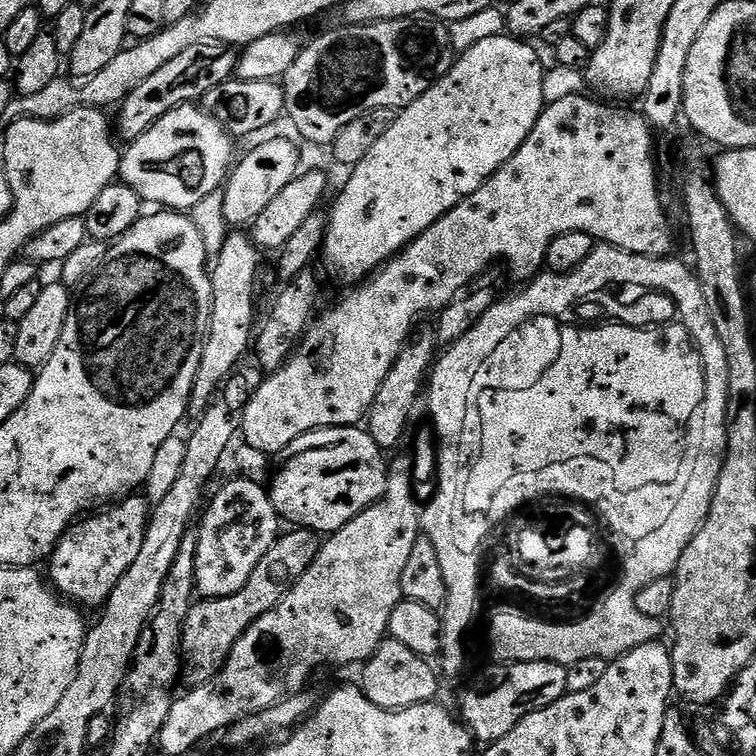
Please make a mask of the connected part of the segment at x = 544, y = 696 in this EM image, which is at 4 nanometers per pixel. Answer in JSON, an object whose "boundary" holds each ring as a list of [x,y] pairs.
{"boundary":[[[545,659],[514,661],[494,666],[460,700],[458,716],[477,741],[490,745],[500,740],[522,718],[558,702],[568,692],[568,668]]]}

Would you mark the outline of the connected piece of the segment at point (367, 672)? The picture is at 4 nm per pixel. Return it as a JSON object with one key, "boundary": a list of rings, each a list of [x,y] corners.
{"boundary":[[[385,638],[378,646],[376,653],[363,665],[362,691],[370,698],[370,702],[374,702],[374,706],[389,710],[409,708],[415,704],[435,701],[439,697],[436,695],[440,692],[441,677],[437,669],[432,669],[428,664],[431,663],[425,657],[414,654],[414,650],[402,646],[402,642]]]}

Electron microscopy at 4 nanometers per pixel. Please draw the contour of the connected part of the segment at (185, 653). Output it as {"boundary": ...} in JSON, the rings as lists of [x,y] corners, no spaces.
{"boundary":[[[293,527],[288,531],[277,536],[274,546],[270,546],[270,550],[266,550],[266,554],[262,554],[262,562],[258,562],[258,566],[254,566],[254,574],[250,574],[250,578],[246,578],[246,586],[242,586],[242,590],[213,600],[200,598],[193,603],[180,635],[182,676],[183,679],[189,680],[189,685],[205,684],[214,679],[224,668],[224,663],[228,661],[230,650],[234,650],[234,642],[238,642],[238,638],[242,638],[242,634],[246,634],[246,630],[251,624],[258,622],[258,618],[262,618],[262,614],[274,610],[274,606],[278,606],[280,599],[291,590],[294,582],[298,582],[298,578],[302,578],[302,574],[306,574],[306,570],[314,562],[314,558],[320,552],[321,537],[317,533],[311,532],[309,528]]]}

